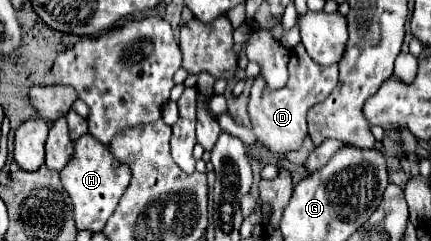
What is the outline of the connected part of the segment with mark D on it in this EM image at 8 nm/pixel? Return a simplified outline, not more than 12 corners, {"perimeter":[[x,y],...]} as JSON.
{"perimeter":[[291,53],[285,89],[255,77],[247,113],[271,151],[299,149],[307,111],[327,99],[337,65]]}

